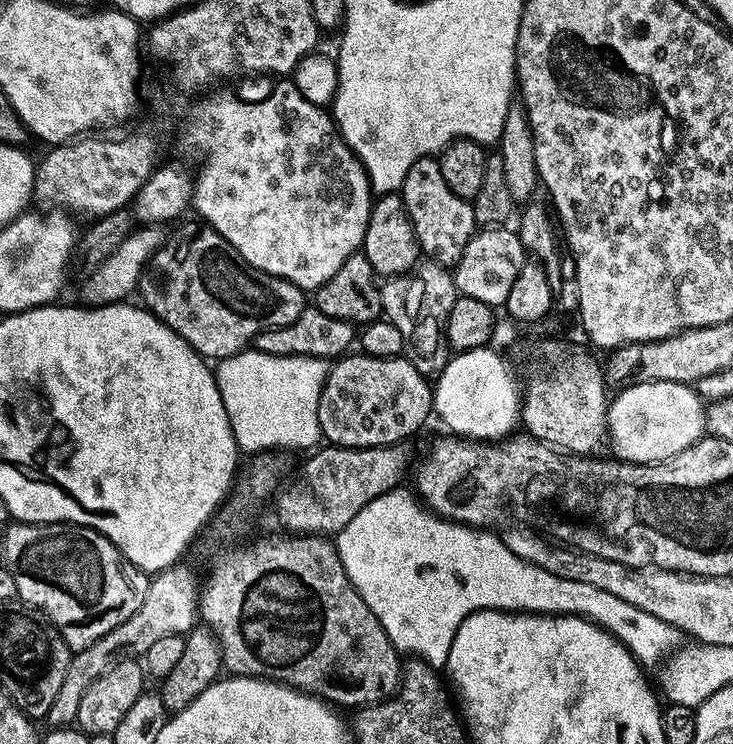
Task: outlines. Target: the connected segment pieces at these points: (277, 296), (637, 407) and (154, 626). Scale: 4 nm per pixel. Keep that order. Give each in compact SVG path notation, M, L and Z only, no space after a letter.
M200 226L193 236L180 239L177 243L167 241L149 260L146 271L141 275L138 293L143 307L155 314L169 329L176 332L204 359L219 362L237 356L255 341L260 332L278 326L290 326L304 312L305 289L286 278L278 278L250 266L242 254L222 234L213 228Z
M640 380L611 397L608 405L608 439L615 455L629 464L663 464L682 450L693 448L706 432L706 404L695 387L678 382Z
M173 566L165 568L163 572L157 572L148 581L148 589L146 590L146 598L142 598L142 606L138 606L138 610L134 610L134 614L130 618L126 618L126 622L122 622L122 626L114 626L114 630L110 630L102 638L95 640L90 646L79 649L73 655L70 662L70 670L66 670L66 679L62 682L61 688L58 689L58 695L54 697L54 706L50 706L46 720L52 728L67 728L75 725L78 708L82 703L82 696L86 694L86 690L90 689L92 683L96 679L102 678L108 671L116 667L120 661L130 660L133 658L143 658L150 650L150 646L154 646L154 642L167 636L184 636L192 631L198 624L198 580L196 584L196 576L188 568L180 568L181 566Z

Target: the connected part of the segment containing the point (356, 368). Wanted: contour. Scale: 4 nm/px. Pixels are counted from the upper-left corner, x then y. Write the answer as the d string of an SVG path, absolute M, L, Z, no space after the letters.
M345 355L328 369L328 377L320 392L318 402L318 426L320 435L329 445L337 448L385 448L388 444L400 444L412 436L434 412L434 388L429 377L424 376L403 355L390 358Z

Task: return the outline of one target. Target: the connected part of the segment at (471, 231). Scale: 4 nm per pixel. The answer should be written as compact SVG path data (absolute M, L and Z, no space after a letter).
M435 155L418 158L407 171L405 182L398 192L404 198L421 253L433 264L457 265L467 244L478 231L473 201L458 198L458 194L446 186L442 166Z

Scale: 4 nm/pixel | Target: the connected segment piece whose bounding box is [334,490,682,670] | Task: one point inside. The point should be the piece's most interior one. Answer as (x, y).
(422, 575)

